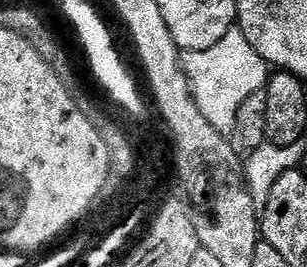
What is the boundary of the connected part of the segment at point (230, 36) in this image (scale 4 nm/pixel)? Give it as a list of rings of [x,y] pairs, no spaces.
[[[233,28],[213,47],[205,51],[190,51],[182,58],[183,72],[191,88],[193,99],[201,115],[218,133],[230,134],[233,123],[237,123],[237,111],[249,95],[260,92],[269,80],[269,66],[257,51],[253,51],[249,39],[239,28]]]

